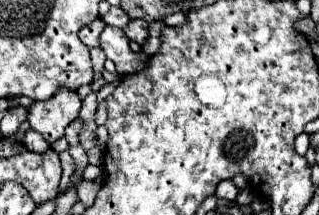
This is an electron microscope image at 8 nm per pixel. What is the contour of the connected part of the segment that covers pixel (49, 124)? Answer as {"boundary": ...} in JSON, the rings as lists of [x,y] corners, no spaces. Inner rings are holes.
{"boundary":[[[60,86],[56,94],[44,102],[34,102],[28,108],[28,122],[30,128],[40,132],[44,140],[54,144],[58,138],[64,136],[66,126],[78,118],[82,100],[76,90]]]}

